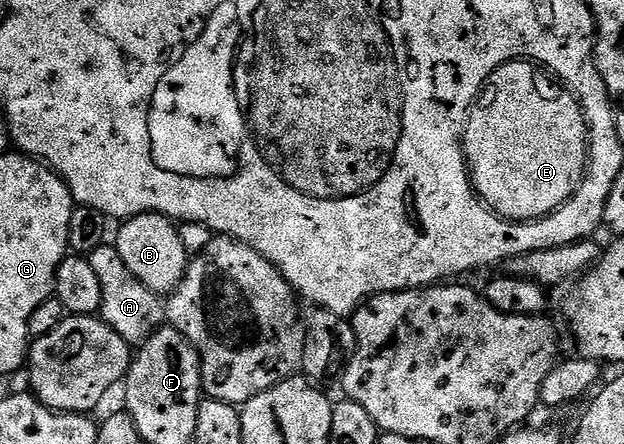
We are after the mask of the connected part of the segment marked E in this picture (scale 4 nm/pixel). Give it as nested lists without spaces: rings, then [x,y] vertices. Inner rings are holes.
[[[522,59],[519,61],[509,61],[507,64],[499,66],[489,77],[486,85],[470,105],[473,106],[467,109],[468,116],[466,116],[463,126],[463,148],[465,151],[465,164],[469,166],[469,179],[473,183],[473,188],[476,189],[478,197],[480,197],[493,212],[500,215],[500,217],[504,217],[507,221],[538,221],[539,218],[555,212],[563,203],[567,203],[567,199],[573,196],[575,190],[581,186],[581,180],[585,178],[585,162],[589,159],[587,113],[586,110],[582,109],[577,96],[569,92],[564,84],[554,80],[548,72],[538,68],[534,62],[528,59]],[[488,109],[493,112],[493,121],[487,122],[486,125],[480,125],[473,117],[483,116]]]

